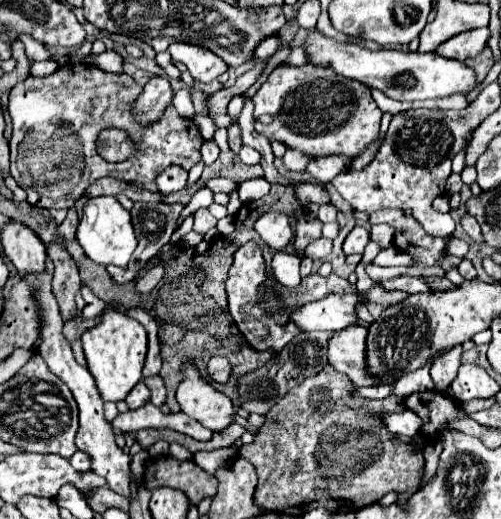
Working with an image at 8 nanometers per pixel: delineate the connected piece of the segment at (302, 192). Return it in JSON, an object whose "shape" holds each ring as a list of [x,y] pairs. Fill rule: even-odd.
{"shape":[[[297,183],[295,185],[295,199],[301,205],[307,205],[307,203],[321,205],[321,203],[329,203],[329,193],[323,187],[317,187],[311,183]]]}

